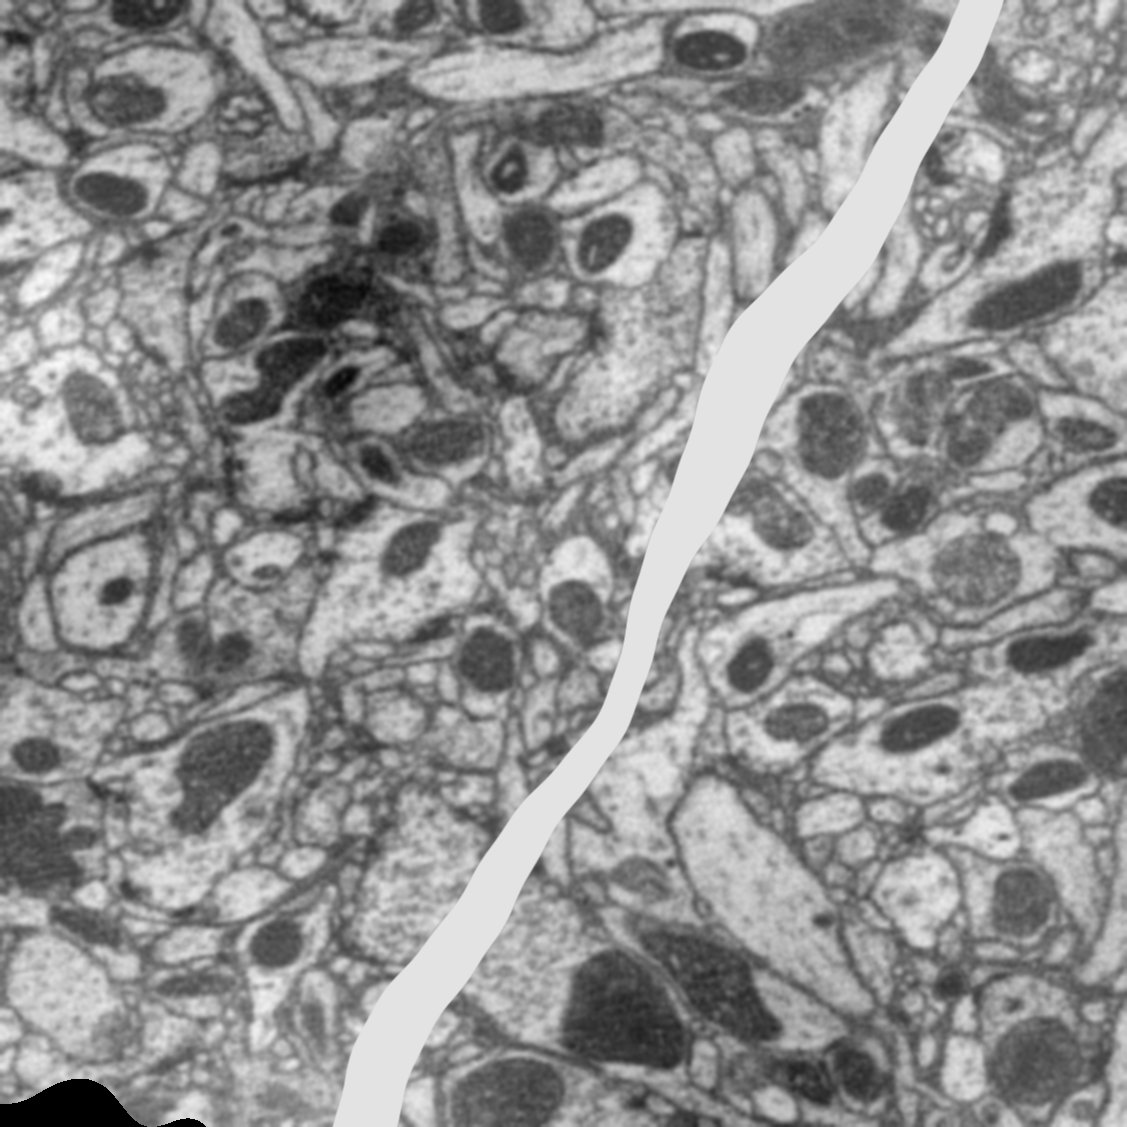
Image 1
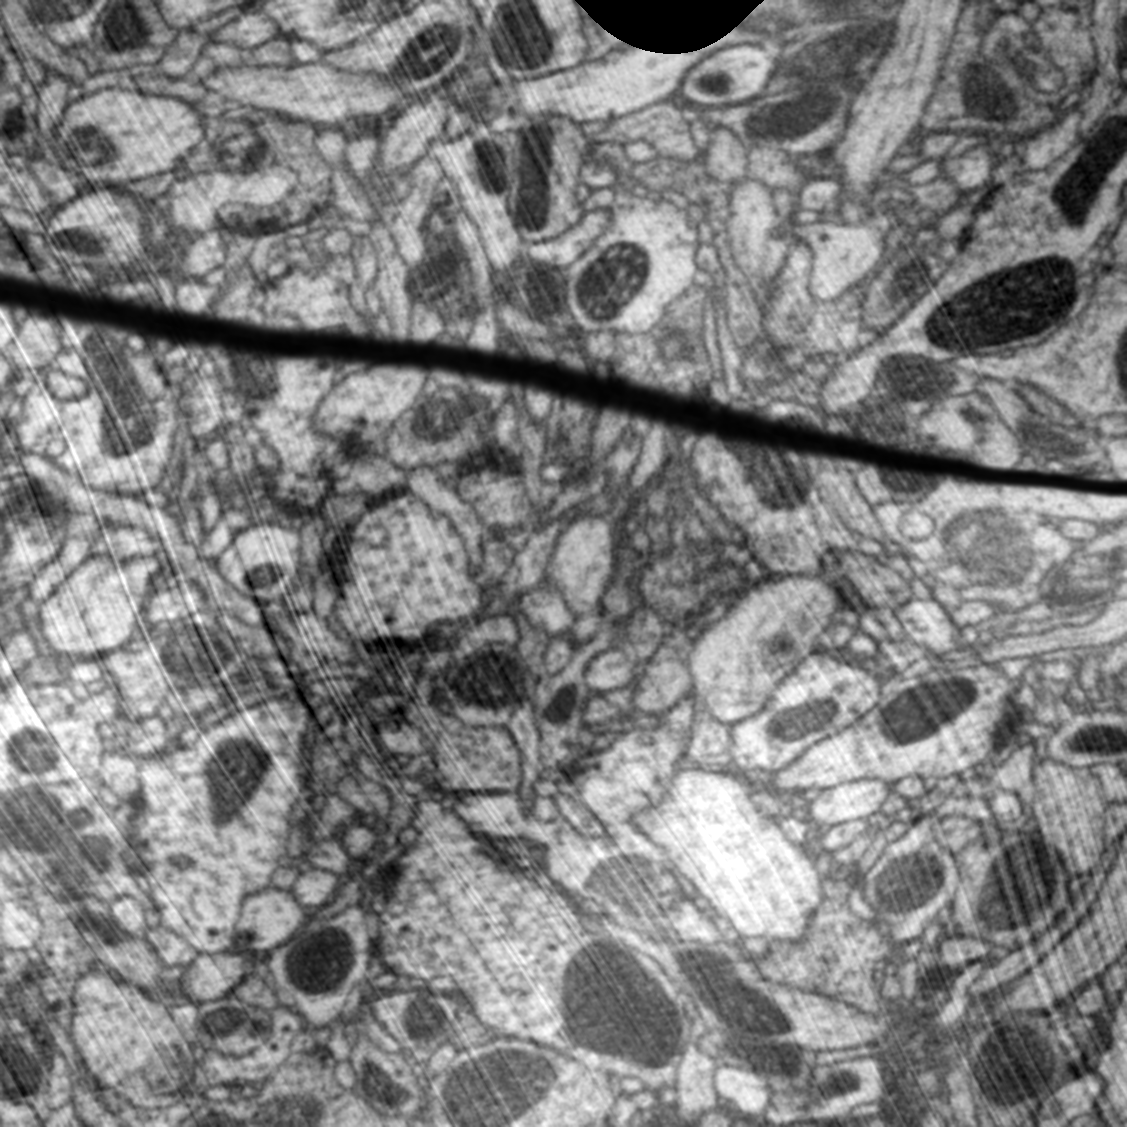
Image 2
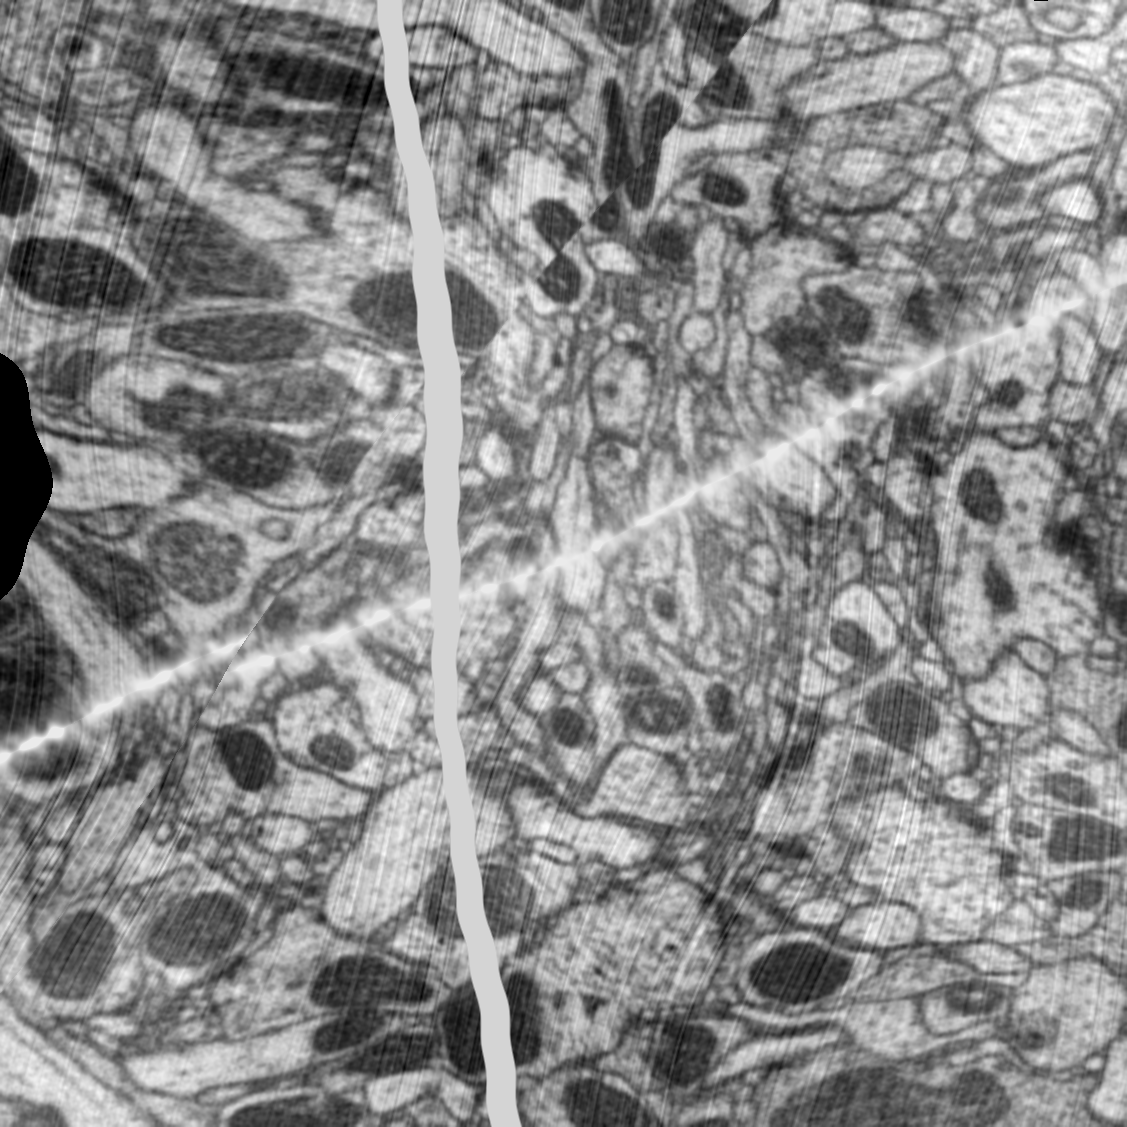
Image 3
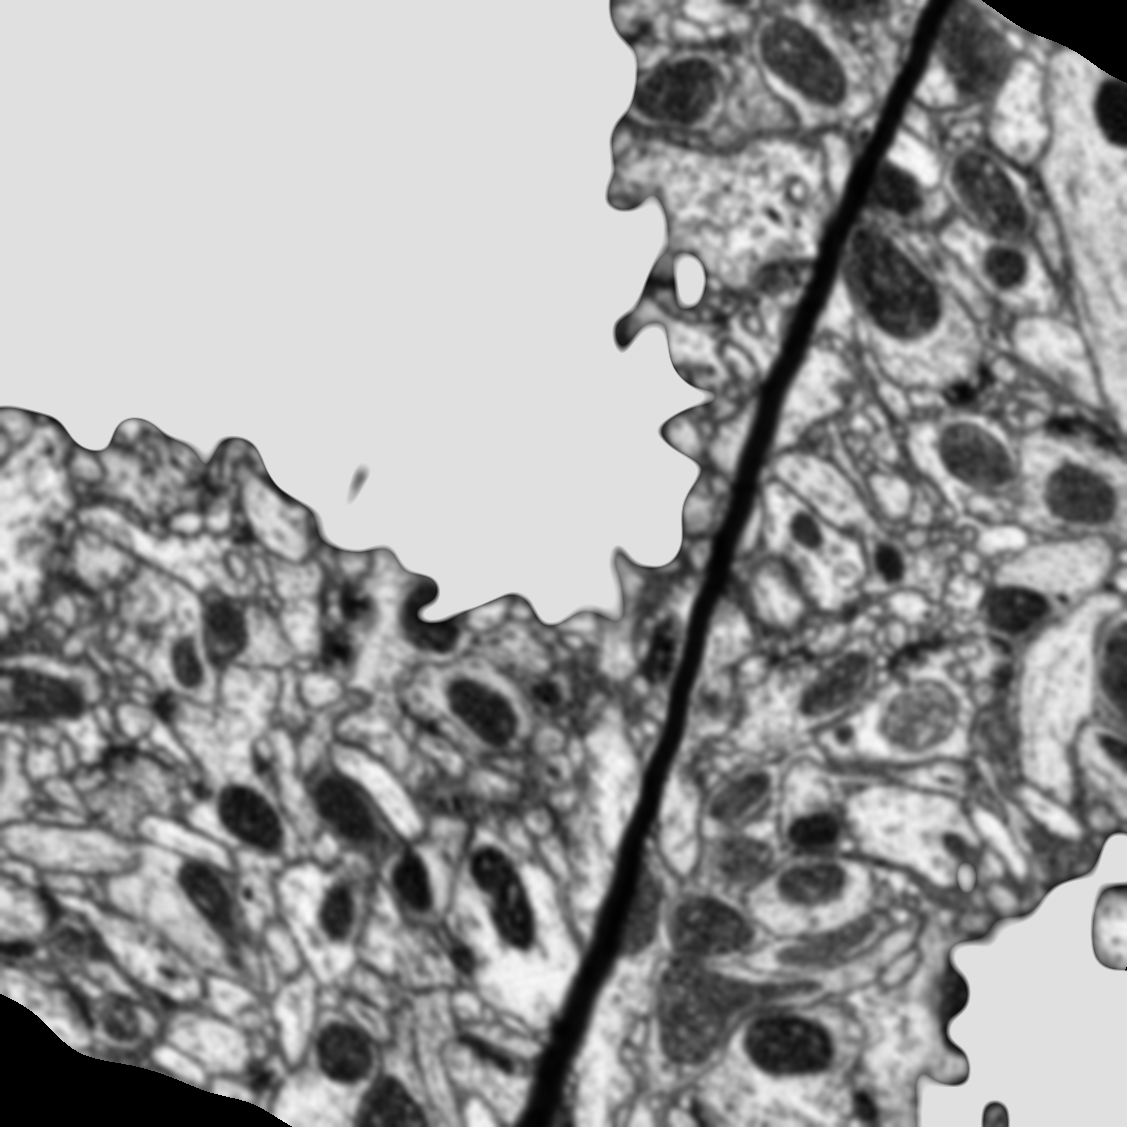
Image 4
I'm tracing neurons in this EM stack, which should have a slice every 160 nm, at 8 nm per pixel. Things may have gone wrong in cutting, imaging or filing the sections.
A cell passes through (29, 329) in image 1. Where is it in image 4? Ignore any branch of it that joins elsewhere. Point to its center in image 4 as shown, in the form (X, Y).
(19, 422)

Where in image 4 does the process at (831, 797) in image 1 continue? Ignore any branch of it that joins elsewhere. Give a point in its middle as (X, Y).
(894, 495)

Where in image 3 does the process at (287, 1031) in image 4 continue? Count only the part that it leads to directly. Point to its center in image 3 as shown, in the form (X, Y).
(672, 47)

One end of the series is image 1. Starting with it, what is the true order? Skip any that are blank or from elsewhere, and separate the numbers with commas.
1, 2, 3, 4

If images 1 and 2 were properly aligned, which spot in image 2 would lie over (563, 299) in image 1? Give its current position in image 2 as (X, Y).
(574, 345)

